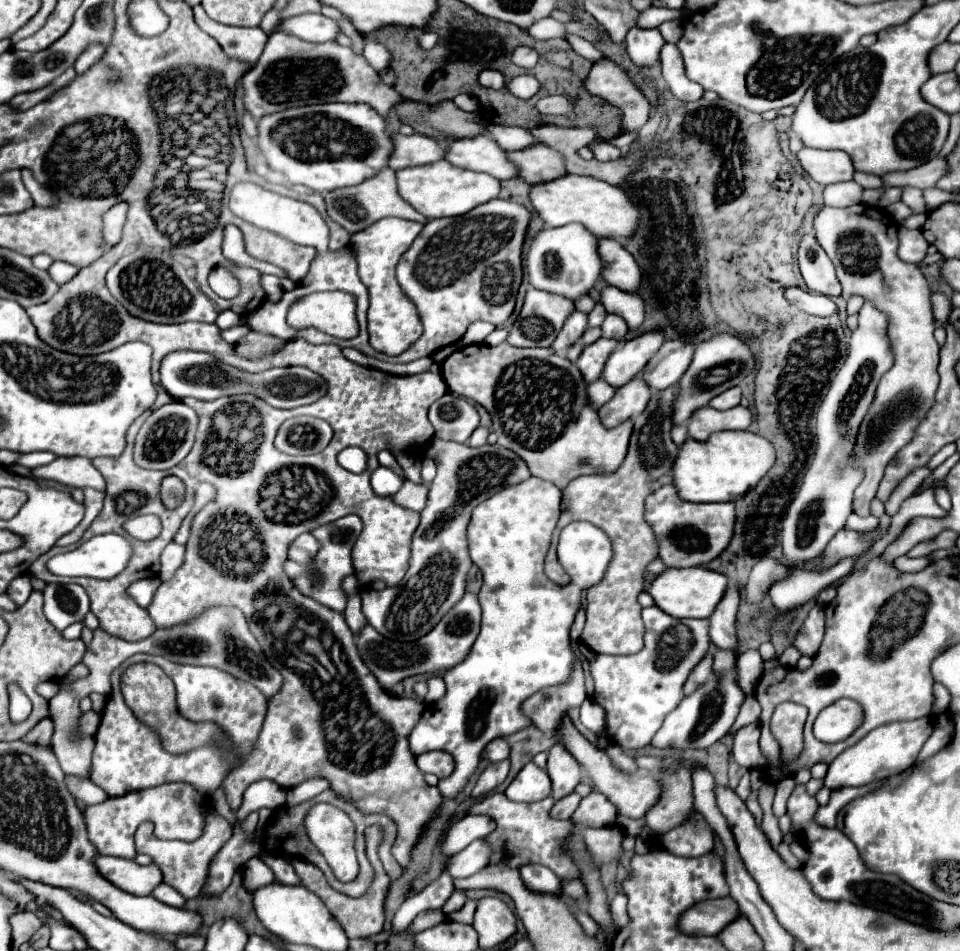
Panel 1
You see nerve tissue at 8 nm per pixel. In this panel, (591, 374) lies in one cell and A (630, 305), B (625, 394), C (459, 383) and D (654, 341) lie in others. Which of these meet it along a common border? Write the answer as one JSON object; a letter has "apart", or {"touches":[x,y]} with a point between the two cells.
{"A":"apart","B":"apart","C":{"touches":[581,373]},"D":{"touches":[607,359]}}

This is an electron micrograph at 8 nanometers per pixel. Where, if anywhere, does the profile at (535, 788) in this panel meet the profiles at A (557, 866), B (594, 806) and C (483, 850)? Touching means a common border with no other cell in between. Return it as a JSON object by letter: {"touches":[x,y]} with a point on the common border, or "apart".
{"A":{"touches":[524,801]},"B":"apart","C":"apart"}

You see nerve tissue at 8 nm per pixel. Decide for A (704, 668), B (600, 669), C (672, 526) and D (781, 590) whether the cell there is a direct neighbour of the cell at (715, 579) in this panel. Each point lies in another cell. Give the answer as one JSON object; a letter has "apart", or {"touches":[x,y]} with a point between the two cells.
{"A":"apart","B":{"touches":[678,617]},"C":{"touches":[687,566]},"D":"apart"}

